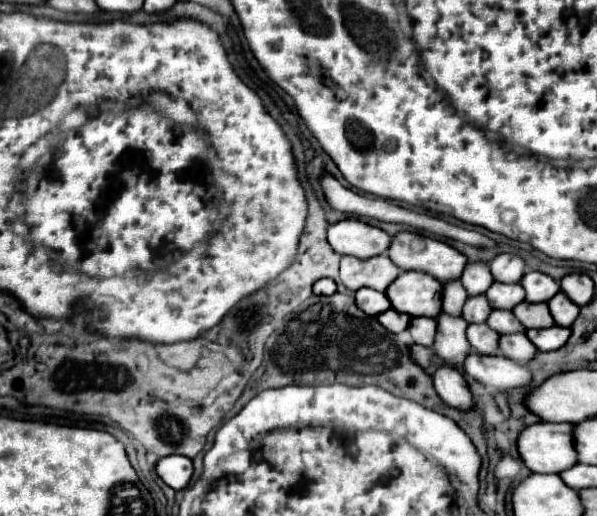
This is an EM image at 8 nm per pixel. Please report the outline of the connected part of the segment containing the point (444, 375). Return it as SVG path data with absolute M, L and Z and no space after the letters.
M442 366L434 372L434 388L442 402L446 402L450 408L460 412L470 412L476 408L474 396L470 392L470 386L466 378L452 366Z

